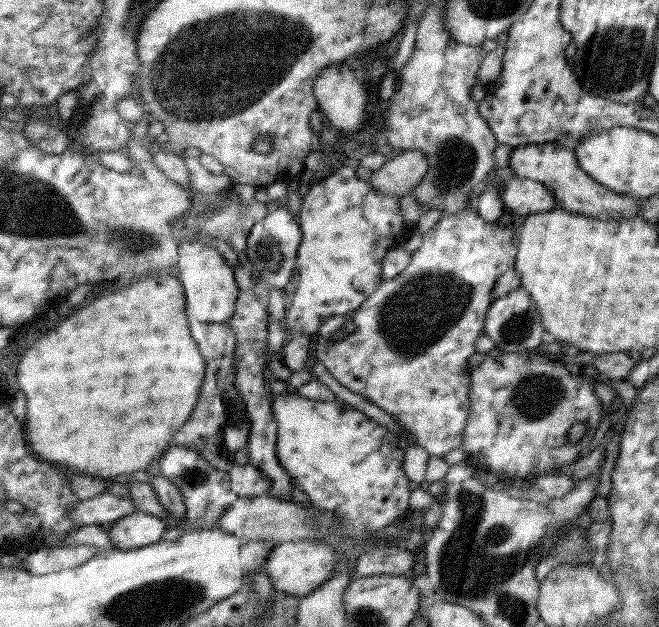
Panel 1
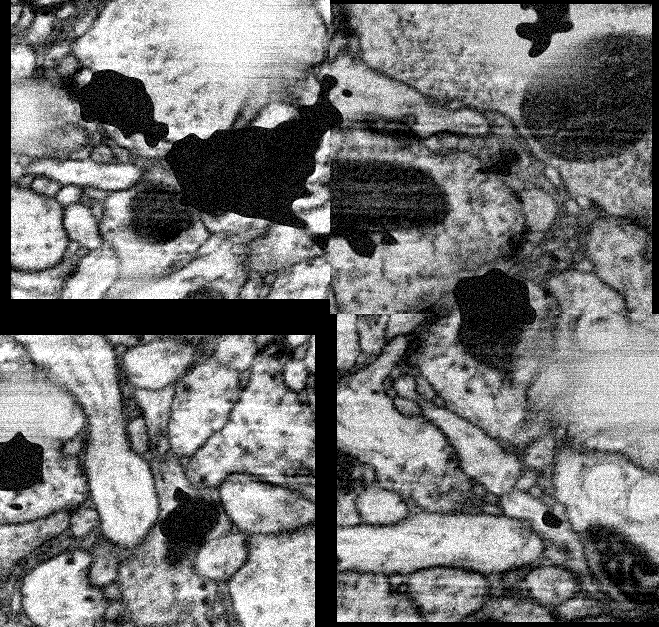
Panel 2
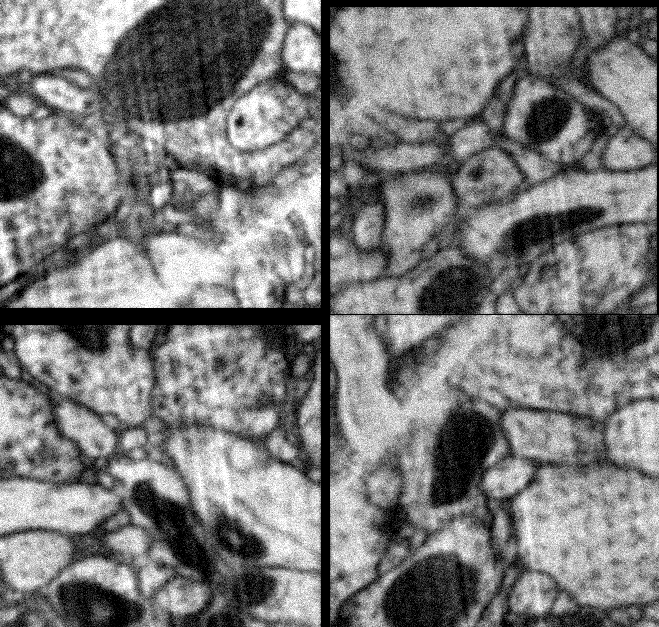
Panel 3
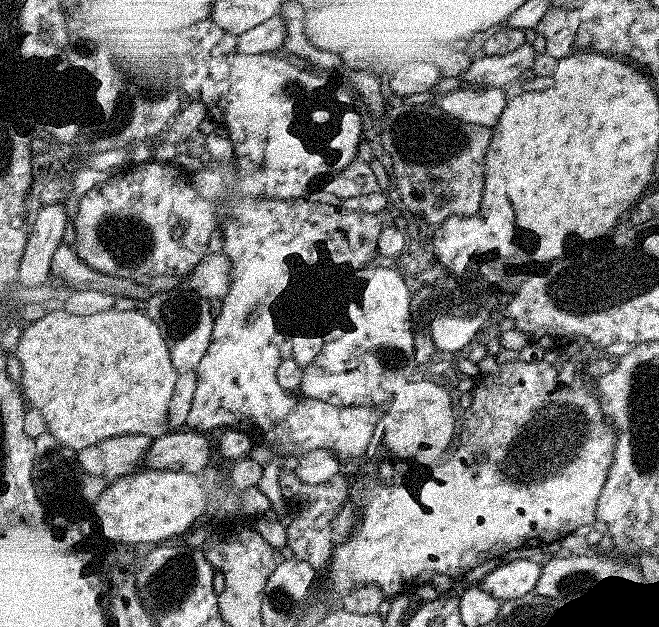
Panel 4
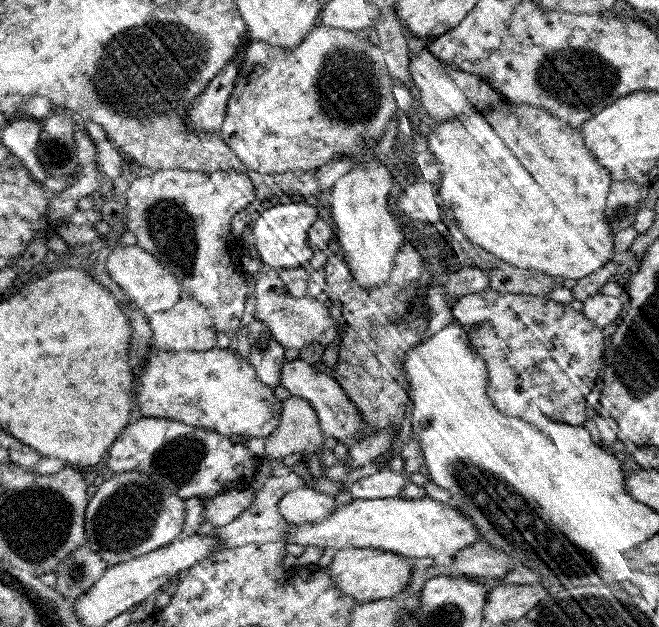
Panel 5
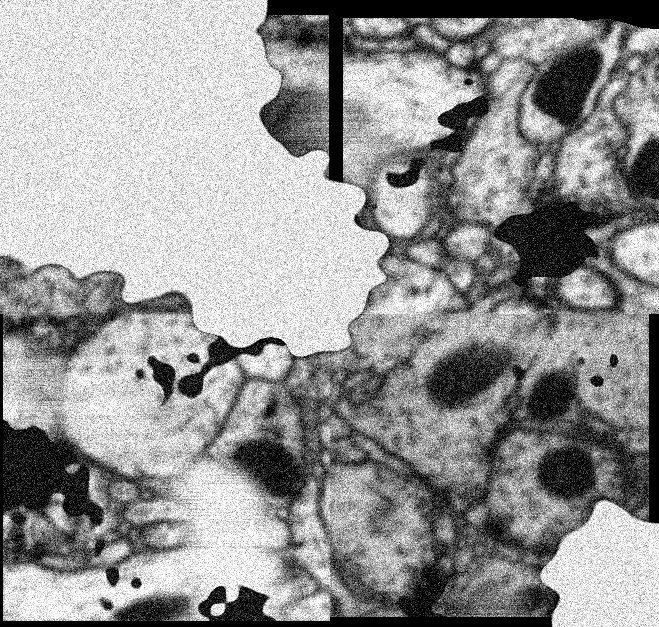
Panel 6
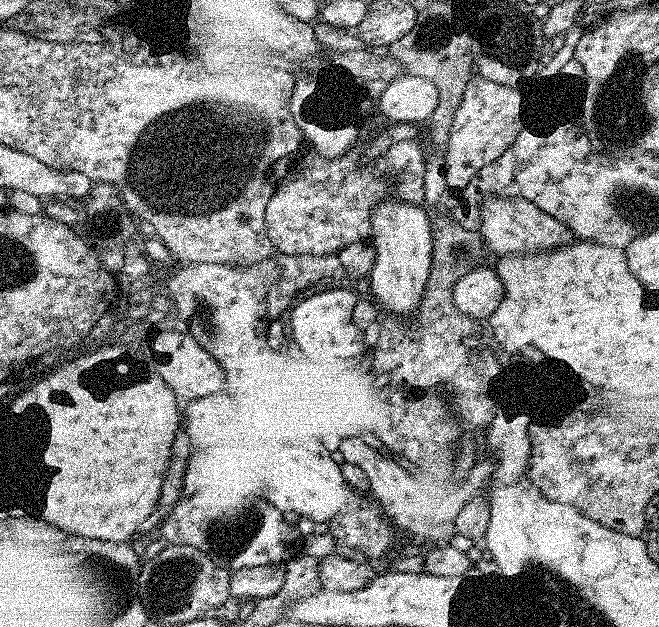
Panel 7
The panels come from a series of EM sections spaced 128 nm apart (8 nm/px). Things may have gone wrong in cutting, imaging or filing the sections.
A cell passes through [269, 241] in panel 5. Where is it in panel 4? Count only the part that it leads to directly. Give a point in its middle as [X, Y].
[367, 357]

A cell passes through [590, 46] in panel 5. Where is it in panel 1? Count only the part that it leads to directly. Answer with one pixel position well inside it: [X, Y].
[540, 101]

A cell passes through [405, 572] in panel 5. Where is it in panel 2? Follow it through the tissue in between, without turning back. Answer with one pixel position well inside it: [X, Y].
[446, 595]

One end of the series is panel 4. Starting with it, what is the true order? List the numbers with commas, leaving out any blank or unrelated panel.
4, 6, 1, 3, 2, 7, 5

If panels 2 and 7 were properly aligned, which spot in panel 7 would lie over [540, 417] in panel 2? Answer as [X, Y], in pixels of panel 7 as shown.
[485, 476]

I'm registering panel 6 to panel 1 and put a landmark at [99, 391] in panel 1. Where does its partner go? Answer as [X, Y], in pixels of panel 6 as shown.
[133, 396]

